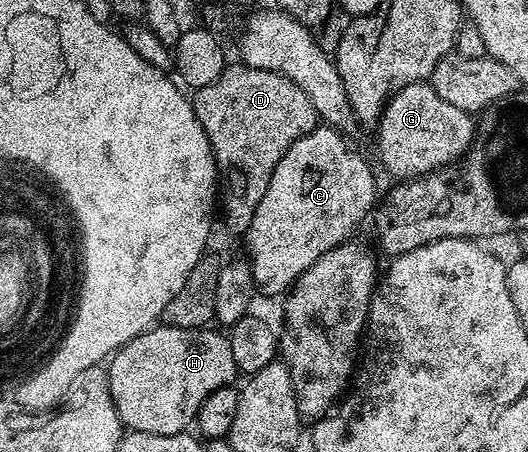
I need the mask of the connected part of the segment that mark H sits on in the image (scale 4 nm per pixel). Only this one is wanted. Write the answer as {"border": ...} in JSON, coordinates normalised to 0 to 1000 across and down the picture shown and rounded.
{"border":[[[288,721],[265,743],[254,743],[242,761],[235,761],[208,790],[199,814],[206,863],[214,872],[222,916],[246,954],[307,965],[345,956],[369,918],[373,923],[379,918],[394,876],[415,858],[447,847],[445,832],[455,830],[455,819],[449,801],[441,801],[441,774],[434,765],[430,743],[424,737],[398,735],[400,730],[392,721],[383,726]]]}

